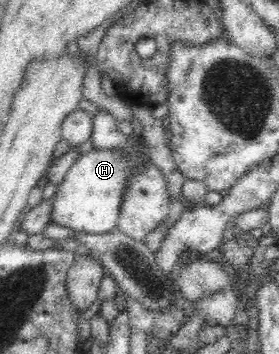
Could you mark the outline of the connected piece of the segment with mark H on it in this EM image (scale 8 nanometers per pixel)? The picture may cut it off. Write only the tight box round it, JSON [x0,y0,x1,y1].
[48,149,134,234]

